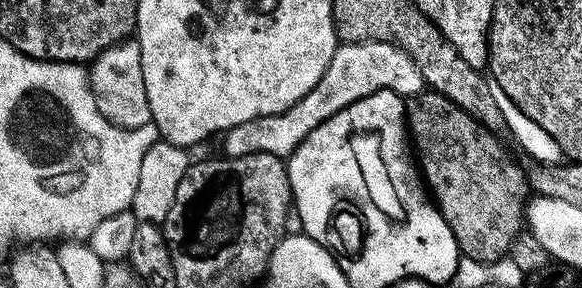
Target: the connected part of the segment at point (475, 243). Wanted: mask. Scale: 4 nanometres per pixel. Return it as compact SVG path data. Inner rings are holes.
M430 88L406 103L405 121L421 177L449 224L460 255L478 262L508 257L516 236L525 230L527 170L519 167L496 131L485 128L453 100Z

